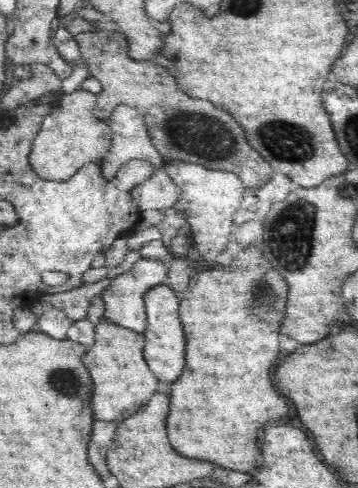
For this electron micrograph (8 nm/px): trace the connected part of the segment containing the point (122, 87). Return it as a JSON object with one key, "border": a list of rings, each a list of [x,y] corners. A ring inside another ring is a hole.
{"border":[[[106,26],[96,32],[76,35],[74,44],[76,44],[76,49],[80,54],[80,62],[84,62],[90,69],[91,76],[96,77],[102,83],[102,90],[97,94],[97,105],[94,107],[94,114],[99,119],[107,121],[115,107],[121,104],[128,105],[135,108],[144,117],[149,139],[164,159],[183,161],[184,163],[200,165],[211,171],[227,171],[238,175],[246,189],[265,187],[269,183],[275,171],[249,145],[241,125],[235,123],[235,119],[229,113],[221,111],[213,103],[203,101],[203,99],[195,99],[188,93],[179,90],[176,78],[170,74],[169,68],[149,59],[133,59],[129,55],[127,38],[118,28]]]}

